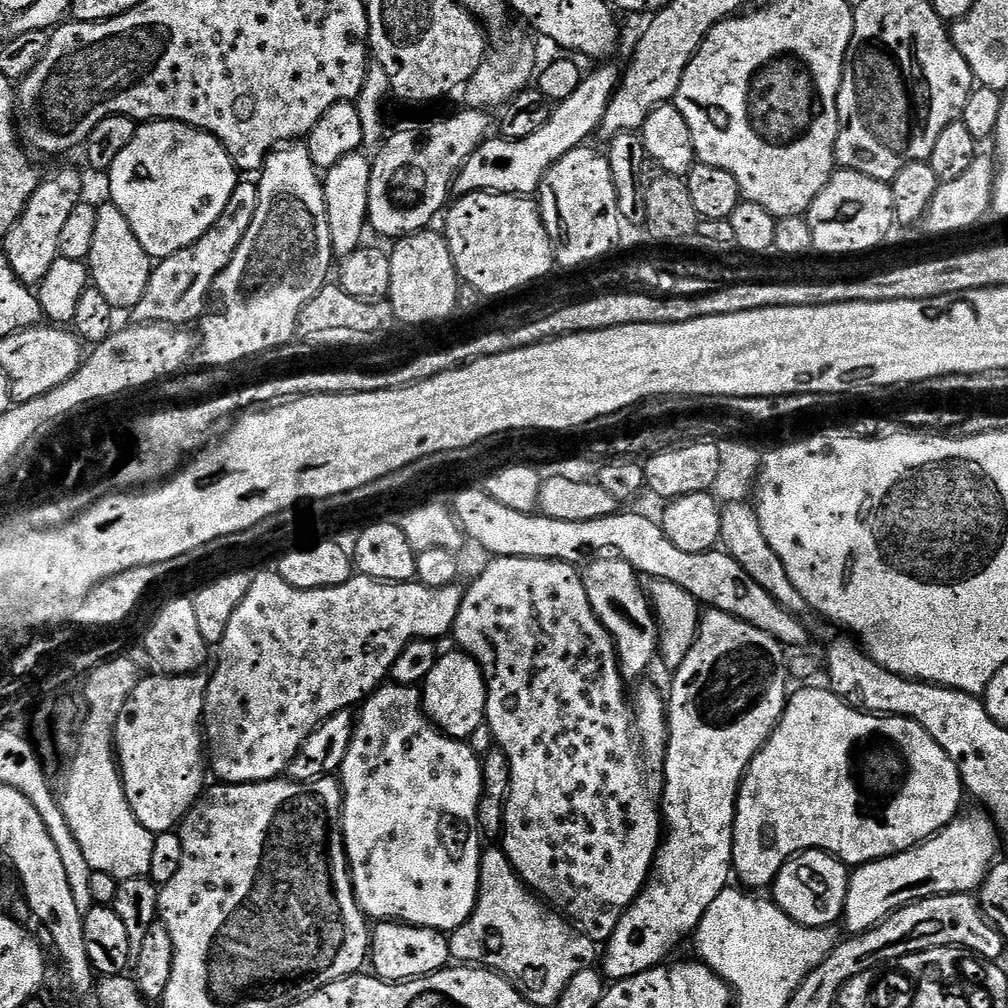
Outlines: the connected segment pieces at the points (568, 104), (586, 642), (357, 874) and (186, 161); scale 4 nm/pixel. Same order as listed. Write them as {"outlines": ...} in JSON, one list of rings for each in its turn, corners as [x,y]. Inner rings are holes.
{"outlines":[[[[600,68],[581,79],[578,90],[570,98],[559,101],[553,107],[550,118],[534,134],[521,140],[503,138],[485,139],[474,154],[456,173],[454,188],[457,193],[501,192],[507,196],[531,197],[537,191],[545,174],[570,150],[581,147],[604,123],[604,114],[610,98],[616,93],[622,72],[616,68]]],[[[497,556],[487,561],[489,564],[480,572],[480,577],[464,588],[464,597],[458,610],[458,618],[454,629],[454,637],[458,643],[459,651],[466,652],[480,663],[480,668],[484,671],[484,679],[488,681],[488,701],[486,702],[486,728],[492,731],[494,739],[500,743],[500,748],[504,751],[504,756],[508,759],[508,801],[504,804],[504,841],[502,847],[504,853],[510,858],[514,870],[522,877],[525,884],[543,898],[553,909],[559,910],[575,927],[579,928],[584,935],[597,942],[607,942],[614,934],[622,914],[634,903],[637,896],[644,891],[650,880],[650,873],[654,868],[654,861],[658,855],[658,849],[662,843],[662,797],[664,794],[664,763],[666,762],[666,750],[668,749],[668,706],[666,696],[663,691],[659,692],[654,685],[648,684],[645,688],[640,688],[633,698],[632,704],[624,697],[625,681],[620,674],[620,665],[616,659],[616,648],[610,638],[608,631],[602,626],[602,622],[594,614],[590,606],[590,598],[586,598],[586,586],[583,575],[578,571],[577,565],[558,562],[557,560],[539,560],[538,558],[506,558]]],[[[385,683],[376,689],[367,700],[359,705],[354,720],[350,750],[342,762],[338,779],[344,790],[344,845],[348,855],[348,869],[352,871],[352,889],[365,917],[372,922],[396,920],[400,924],[413,924],[423,928],[433,928],[445,934],[451,934],[463,926],[470,918],[478,898],[480,885],[480,795],[484,792],[484,772],[480,769],[480,760],[471,748],[471,743],[446,736],[424,712],[422,692],[419,687],[410,684]]],[[[150,120],[137,127],[134,138],[130,138],[130,146],[114,158],[106,179],[111,203],[119,206],[126,222],[130,222],[134,238],[142,242],[142,250],[146,250],[153,261],[159,262],[198,242],[198,238],[218,222],[222,210],[226,210],[226,202],[230,202],[230,194],[236,189],[238,169],[222,142],[209,132],[177,120]]]]}

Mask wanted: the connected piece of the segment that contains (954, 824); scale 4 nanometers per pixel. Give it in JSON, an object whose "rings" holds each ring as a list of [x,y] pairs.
{"rings":[[[965,811],[935,836],[902,854],[859,865],[848,878],[848,893],[842,917],[842,924],[849,928],[847,931],[852,934],[869,932],[890,913],[916,900],[949,896],[955,892],[975,893],[997,859],[998,845],[998,833],[992,817],[987,811],[979,811]]]}

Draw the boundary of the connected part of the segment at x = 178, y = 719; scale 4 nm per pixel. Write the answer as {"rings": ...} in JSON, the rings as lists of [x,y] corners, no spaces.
{"rings":[[[151,674],[145,678],[137,679],[136,689],[128,696],[124,703],[124,708],[116,716],[116,726],[114,729],[114,755],[118,761],[120,770],[120,781],[124,784],[124,793],[130,802],[130,810],[134,810],[134,818],[146,826],[153,834],[168,832],[177,827],[183,821],[184,816],[193,808],[196,801],[200,799],[205,791],[204,772],[206,776],[206,752],[202,747],[202,717],[204,715],[204,691],[208,689],[207,679],[203,675],[193,674],[191,676],[166,676],[163,674]]]}

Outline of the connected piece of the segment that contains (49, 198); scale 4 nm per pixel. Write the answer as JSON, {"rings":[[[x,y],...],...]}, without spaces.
{"rings":[[[64,168],[52,177],[41,179],[34,190],[30,202],[24,207],[24,213],[14,222],[14,226],[2,238],[2,251],[10,258],[10,266],[14,274],[29,286],[38,286],[46,276],[50,266],[60,256],[58,238],[62,235],[62,225],[74,206],[82,202],[84,180],[72,168]]]}

